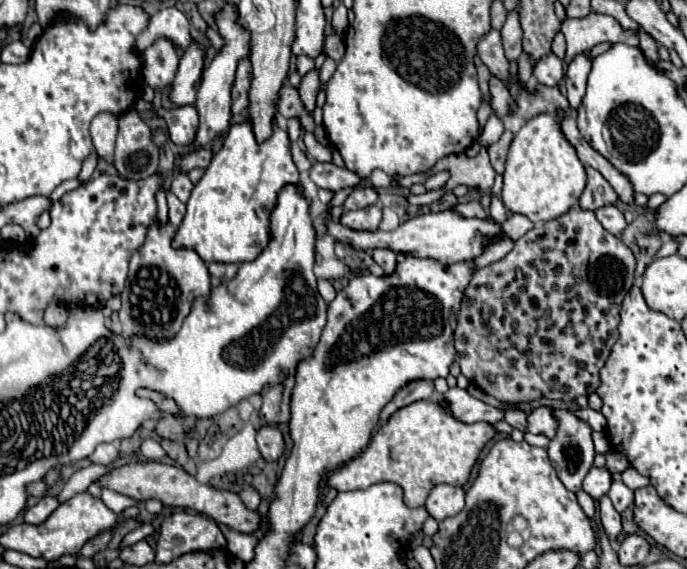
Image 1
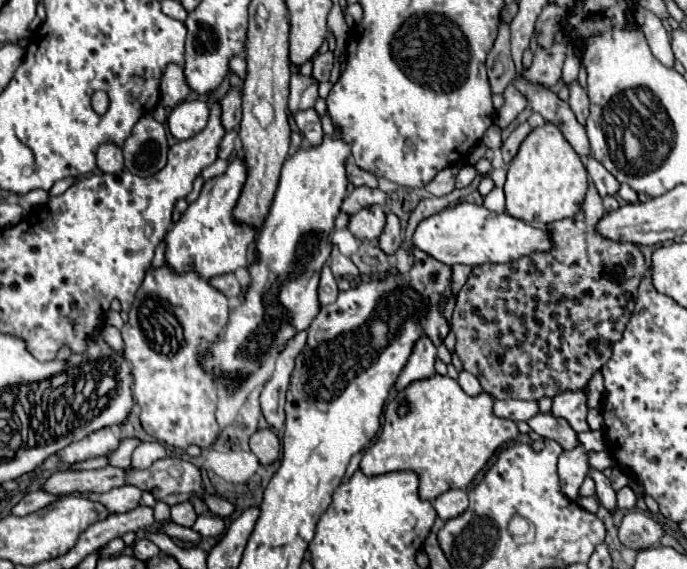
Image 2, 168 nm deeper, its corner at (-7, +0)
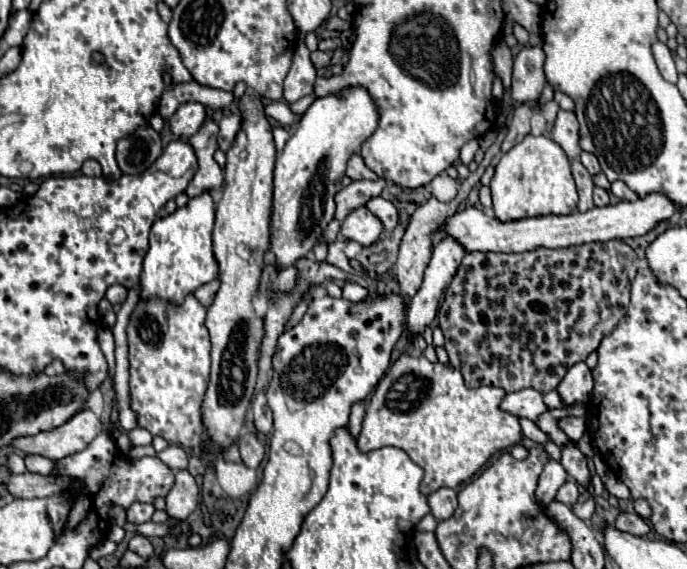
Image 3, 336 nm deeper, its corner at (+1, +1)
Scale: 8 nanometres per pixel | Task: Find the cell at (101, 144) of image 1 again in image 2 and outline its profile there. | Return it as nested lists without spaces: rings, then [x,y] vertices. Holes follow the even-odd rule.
[[[112,143],[102,145],[96,153],[96,165],[102,173],[120,173],[124,169],[122,149],[112,145]]]

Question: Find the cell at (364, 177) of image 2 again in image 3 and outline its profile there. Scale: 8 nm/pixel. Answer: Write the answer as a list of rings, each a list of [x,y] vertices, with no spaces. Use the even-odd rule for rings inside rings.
[[[354,154],[348,162],[348,168],[346,168],[346,176],[352,178],[352,180],[376,180],[378,176],[362,162],[362,158],[358,154]]]

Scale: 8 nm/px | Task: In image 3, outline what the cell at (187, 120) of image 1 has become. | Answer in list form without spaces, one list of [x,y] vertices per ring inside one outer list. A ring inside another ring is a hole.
[[[188,102],[182,104],[174,116],[168,120],[170,130],[178,136],[178,138],[190,138],[198,132],[198,128],[202,126],[202,122],[206,120],[206,108],[198,102]]]

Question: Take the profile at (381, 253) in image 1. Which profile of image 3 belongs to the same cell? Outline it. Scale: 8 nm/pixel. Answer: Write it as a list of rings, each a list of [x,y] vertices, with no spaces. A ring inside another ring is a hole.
[[[378,196],[378,198],[372,198],[366,204],[366,208],[384,224],[386,232],[392,232],[394,226],[398,224],[398,212],[390,200],[384,200],[382,196]]]

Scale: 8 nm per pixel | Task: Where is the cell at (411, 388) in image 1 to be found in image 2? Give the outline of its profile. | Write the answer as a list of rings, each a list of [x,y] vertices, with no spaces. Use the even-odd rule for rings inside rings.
[[[426,337],[418,339],[418,343],[414,343],[414,351],[410,353],[410,359],[406,361],[406,367],[402,369],[402,373],[396,381],[396,389],[404,389],[412,381],[436,375],[434,359],[436,359],[434,343],[430,343],[430,339],[426,339]]]

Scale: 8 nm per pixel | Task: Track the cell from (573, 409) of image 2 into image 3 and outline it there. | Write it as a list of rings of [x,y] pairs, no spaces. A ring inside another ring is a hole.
[[[578,362],[568,370],[566,378],[558,384],[556,392],[566,408],[572,408],[578,402],[586,406],[592,396],[592,386],[594,386],[592,372],[584,362]]]

